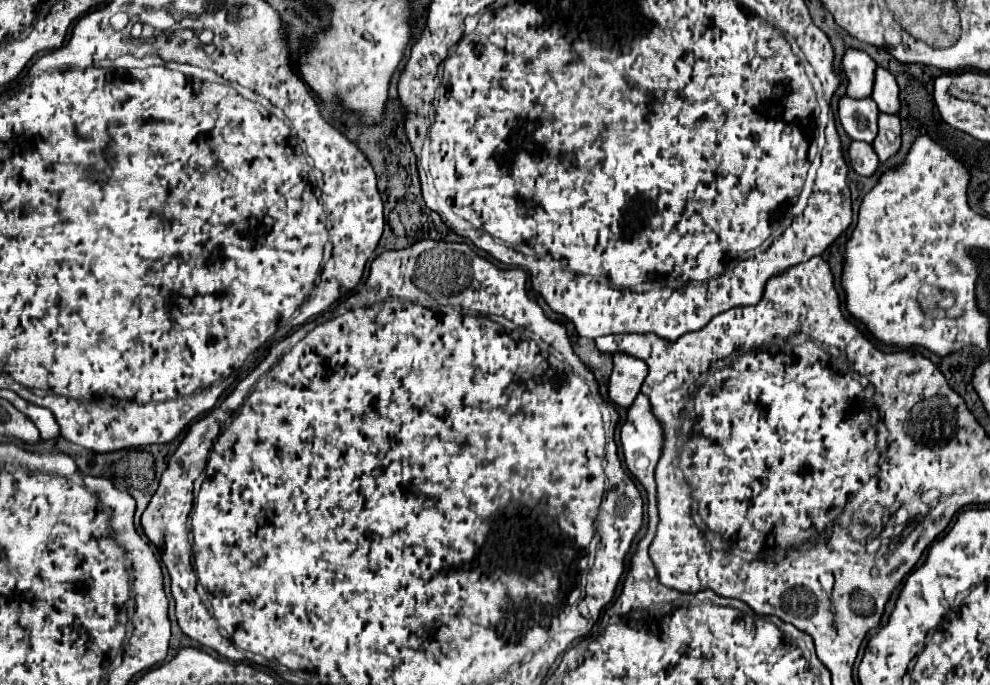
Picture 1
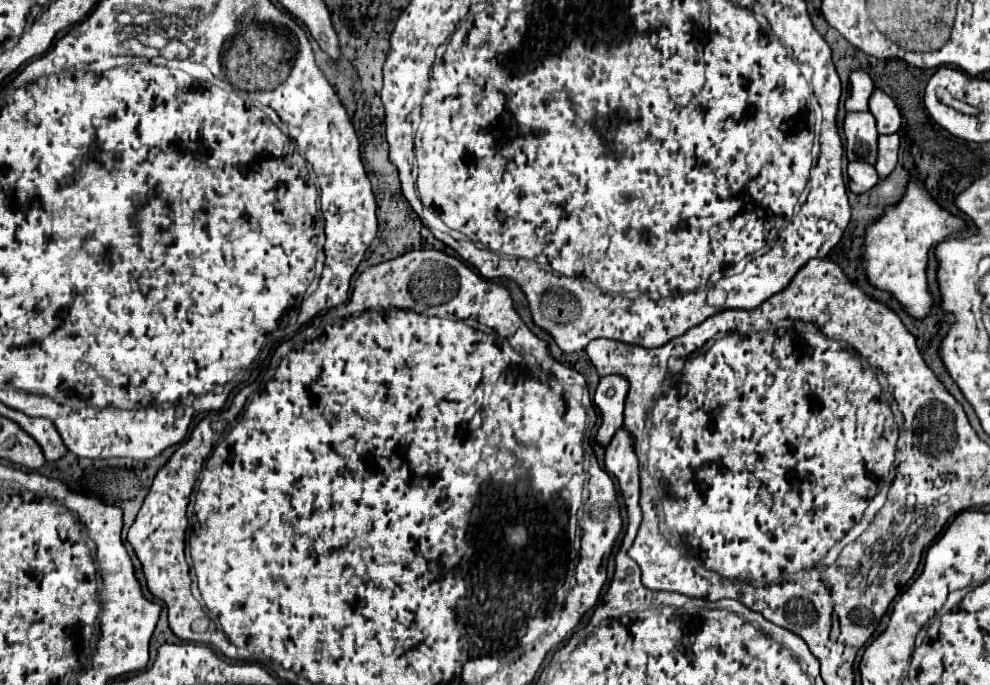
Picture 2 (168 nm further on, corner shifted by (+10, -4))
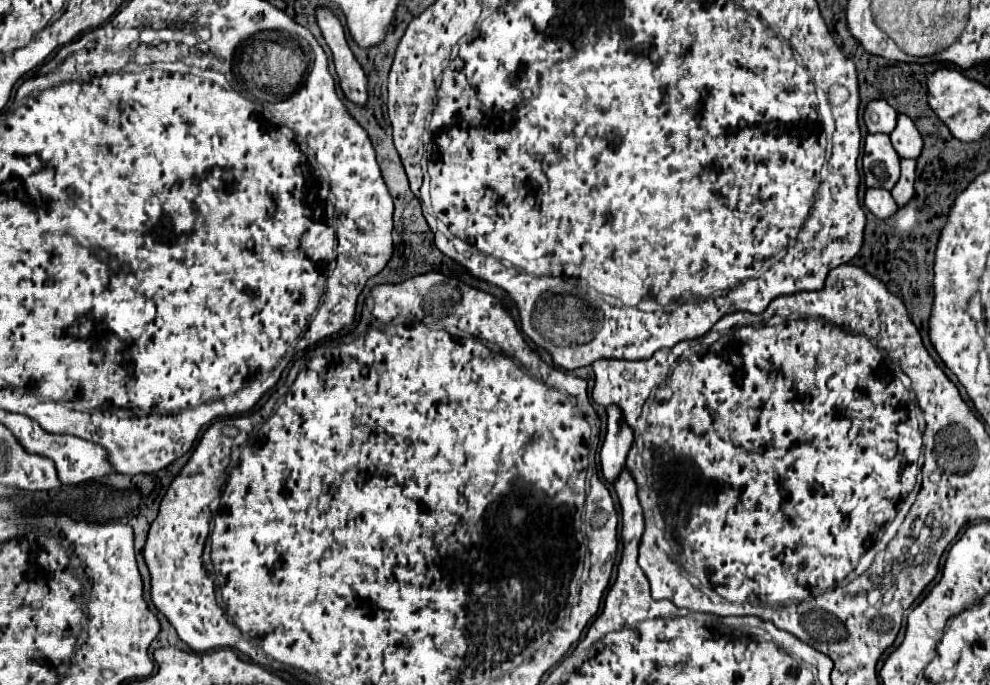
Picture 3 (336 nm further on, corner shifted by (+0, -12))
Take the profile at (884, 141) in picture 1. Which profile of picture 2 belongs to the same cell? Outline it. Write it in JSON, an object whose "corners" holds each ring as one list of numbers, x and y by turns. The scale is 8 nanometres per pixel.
{"corners":[[879,136,879,160,875,164,881,178,887,178,893,168,897,166,897,154,899,154,899,136]]}

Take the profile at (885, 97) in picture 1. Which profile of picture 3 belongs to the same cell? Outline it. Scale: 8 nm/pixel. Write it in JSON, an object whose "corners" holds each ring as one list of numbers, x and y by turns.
{"corners":[[899,114,897,116,897,126,893,130,891,136,891,142,893,142,893,148,897,150,899,156,903,158,917,158,921,154,921,148,923,148,923,140,921,140,921,134,917,132,913,120,905,114]]}

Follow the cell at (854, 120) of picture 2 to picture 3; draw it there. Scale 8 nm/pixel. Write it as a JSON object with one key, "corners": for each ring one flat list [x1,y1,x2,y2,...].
{"corners":[[867,134,863,146,863,176,869,188,887,188,899,180,899,156,887,134]]}

